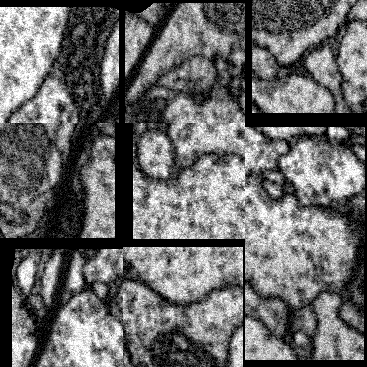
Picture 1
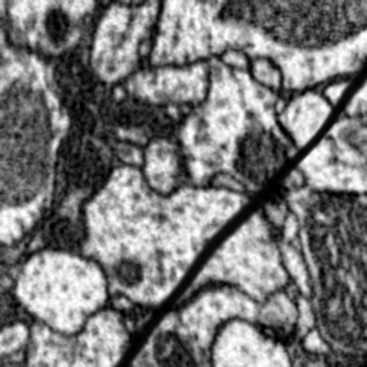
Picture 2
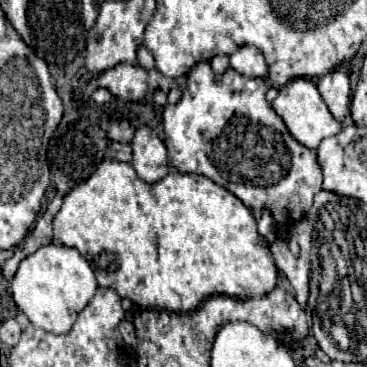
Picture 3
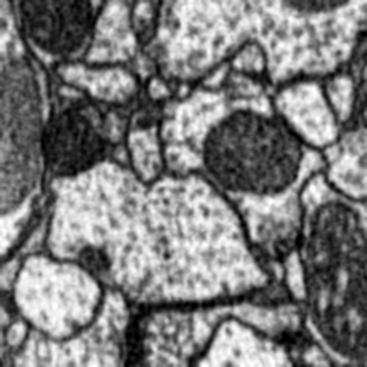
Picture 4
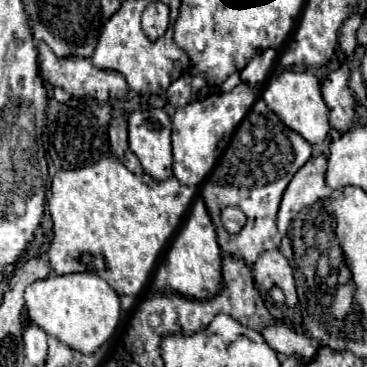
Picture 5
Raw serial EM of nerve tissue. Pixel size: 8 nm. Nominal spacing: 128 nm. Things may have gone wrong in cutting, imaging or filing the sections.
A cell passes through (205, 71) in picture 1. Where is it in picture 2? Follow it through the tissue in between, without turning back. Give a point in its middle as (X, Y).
(157, 86)

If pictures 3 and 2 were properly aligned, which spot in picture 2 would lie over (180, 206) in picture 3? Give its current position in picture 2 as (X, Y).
(194, 216)

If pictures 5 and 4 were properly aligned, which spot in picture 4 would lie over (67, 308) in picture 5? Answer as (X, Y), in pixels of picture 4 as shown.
(51, 300)

